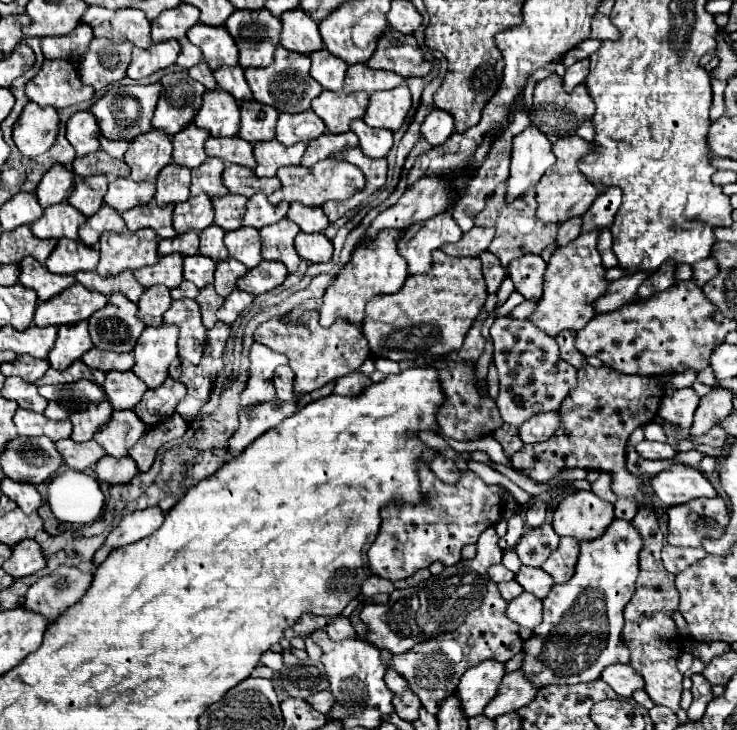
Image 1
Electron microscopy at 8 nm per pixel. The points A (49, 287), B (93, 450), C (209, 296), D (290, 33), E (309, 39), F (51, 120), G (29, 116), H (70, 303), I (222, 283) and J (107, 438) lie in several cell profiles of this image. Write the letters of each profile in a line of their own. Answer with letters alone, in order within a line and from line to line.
A
B
C
D E
F G
H
I
J

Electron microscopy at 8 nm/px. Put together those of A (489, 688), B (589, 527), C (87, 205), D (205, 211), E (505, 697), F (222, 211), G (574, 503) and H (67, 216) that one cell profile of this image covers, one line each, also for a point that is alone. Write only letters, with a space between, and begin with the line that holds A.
A
B G
C
D
E
F
H

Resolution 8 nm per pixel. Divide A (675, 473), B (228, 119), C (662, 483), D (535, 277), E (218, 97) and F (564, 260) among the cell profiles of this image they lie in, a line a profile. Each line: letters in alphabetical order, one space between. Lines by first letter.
A C
B E
D
F

